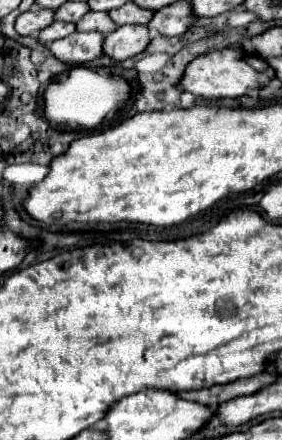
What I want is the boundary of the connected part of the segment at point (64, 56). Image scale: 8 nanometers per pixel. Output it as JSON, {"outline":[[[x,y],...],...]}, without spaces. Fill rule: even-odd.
{"outline":[[[74,33],[70,37],[54,41],[50,45],[50,51],[62,63],[80,65],[80,63],[88,63],[102,57],[104,53],[102,45],[104,45],[102,33]]]}

